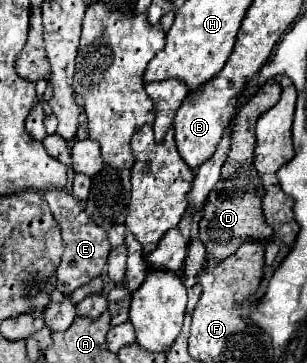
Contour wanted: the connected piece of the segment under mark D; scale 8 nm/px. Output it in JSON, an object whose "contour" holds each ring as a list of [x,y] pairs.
{"contour":[[[268,80],[236,114],[234,122],[234,132],[232,132],[232,146],[226,164],[222,166],[222,178],[214,186],[214,190],[208,194],[204,210],[202,210],[202,220],[200,220],[200,240],[206,246],[206,252],[216,260],[222,262],[228,256],[232,256],[240,244],[248,240],[258,240],[266,242],[274,236],[272,228],[266,224],[264,214],[262,214],[262,198],[264,198],[264,184],[262,178],[258,176],[254,164],[254,148],[256,148],[256,132],[254,126],[258,118],[280,100],[280,84],[276,80]]]}

